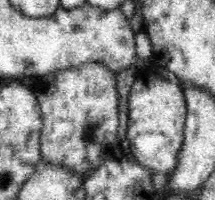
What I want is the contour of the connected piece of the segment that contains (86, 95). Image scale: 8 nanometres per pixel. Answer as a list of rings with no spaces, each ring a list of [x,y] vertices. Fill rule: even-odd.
[[[85,63],[81,67],[73,67],[67,70],[57,70],[49,75],[38,77],[38,82],[34,85],[33,90],[38,99],[41,113],[43,117],[43,125],[40,135],[41,159],[47,163],[58,163],[65,170],[77,172],[83,176],[83,180],[87,180],[93,172],[95,172],[102,163],[111,160],[115,155],[115,149],[119,149],[119,141],[117,141],[117,127],[119,127],[119,110],[118,110],[118,89],[117,72],[111,71],[101,63]],[[59,121],[73,121],[75,131],[71,133],[69,139],[61,139],[61,141],[53,141],[49,137],[51,129],[55,123]]]

